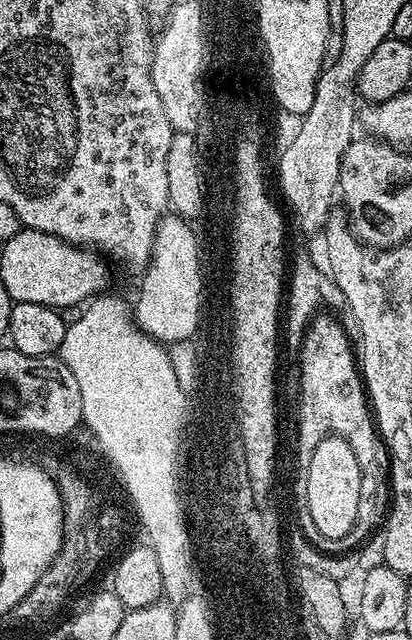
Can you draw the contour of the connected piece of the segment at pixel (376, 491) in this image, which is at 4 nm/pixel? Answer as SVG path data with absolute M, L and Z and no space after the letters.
M319 314L309 323L299 347L301 364L299 370L299 404L297 406L297 432L295 434L295 456L297 458L297 480L303 482L310 467L312 453L319 441L328 435L339 435L348 441L355 458L359 460L361 483L359 484L359 516L351 532L342 538L324 538L314 548L326 555L347 555L362 543L369 541L373 530L384 523L391 501L389 488L389 454L380 444L373 421L368 395L361 381L356 364L352 341L347 338L342 326L329 314Z

